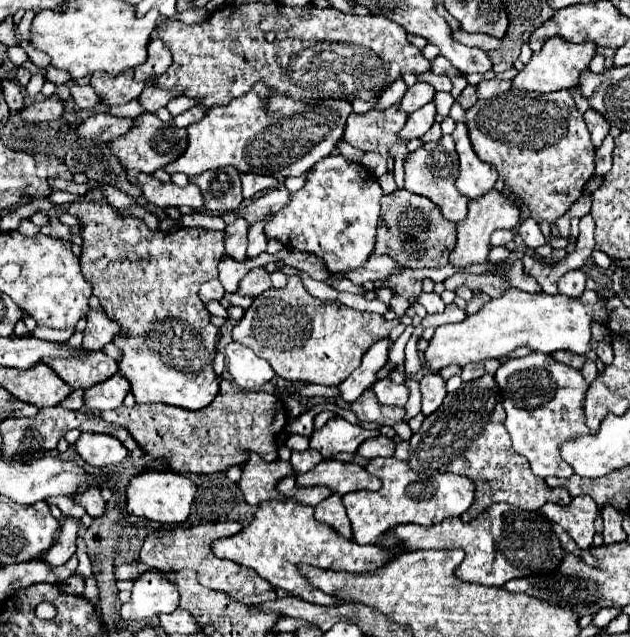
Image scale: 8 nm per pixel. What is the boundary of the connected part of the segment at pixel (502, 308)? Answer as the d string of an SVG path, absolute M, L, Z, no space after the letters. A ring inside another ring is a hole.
M509 287L503 297L491 299L481 307L481 311L467 315L465 321L437 327L423 353L423 367L429 373L439 373L447 365L465 367L469 363L481 363L485 359L501 359L517 347L529 347L541 353L565 349L585 355L591 351L591 323L599 321L607 325L607 311L603 301L605 299L599 295L599 301L595 305L583 305L579 303L579 299L565 295L527 293Z

